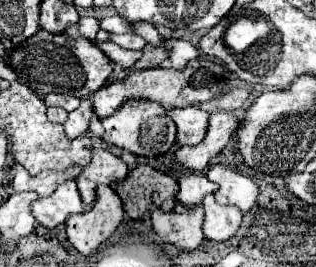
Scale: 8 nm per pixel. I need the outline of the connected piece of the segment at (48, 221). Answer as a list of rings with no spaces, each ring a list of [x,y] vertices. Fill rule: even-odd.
[[[67,181],[59,185],[53,195],[37,199],[31,209],[37,223],[45,229],[55,229],[57,225],[65,223],[69,215],[85,211],[75,181]]]

